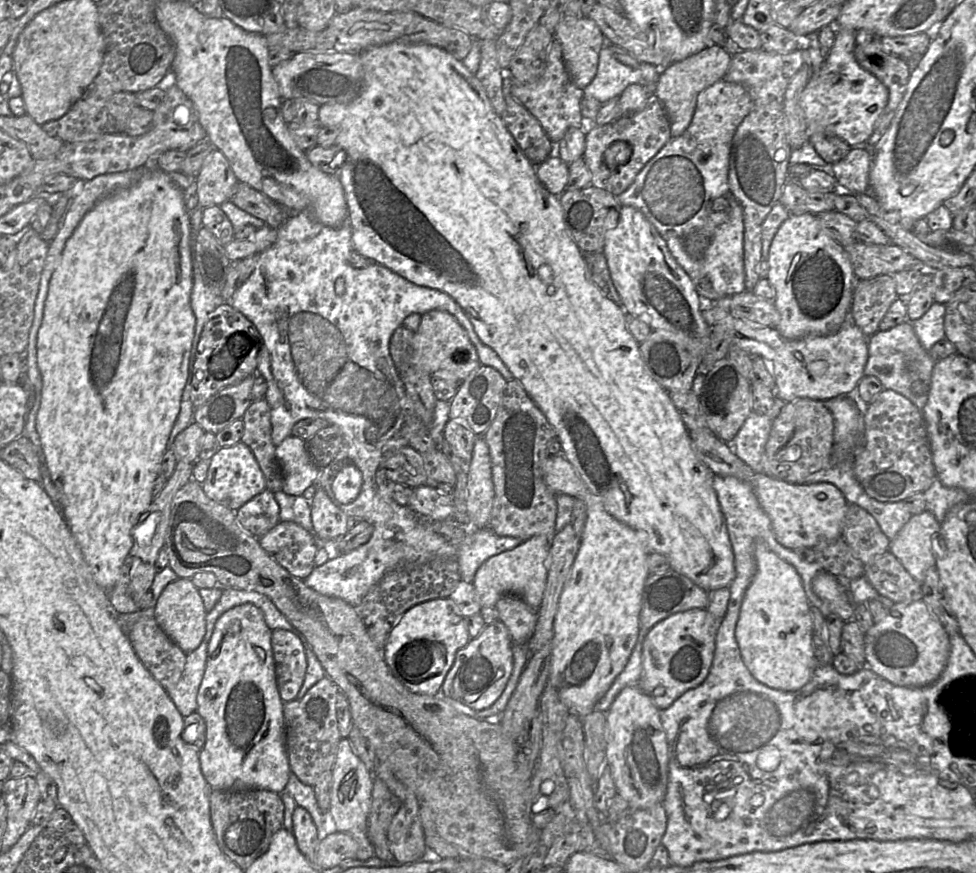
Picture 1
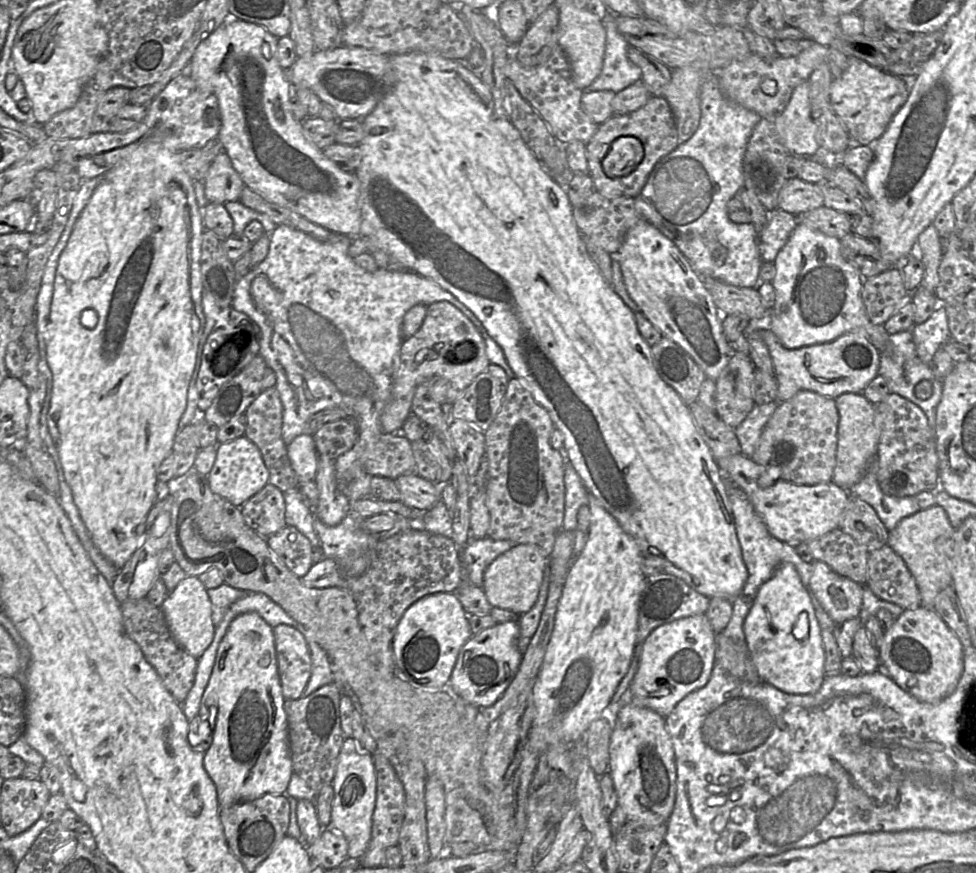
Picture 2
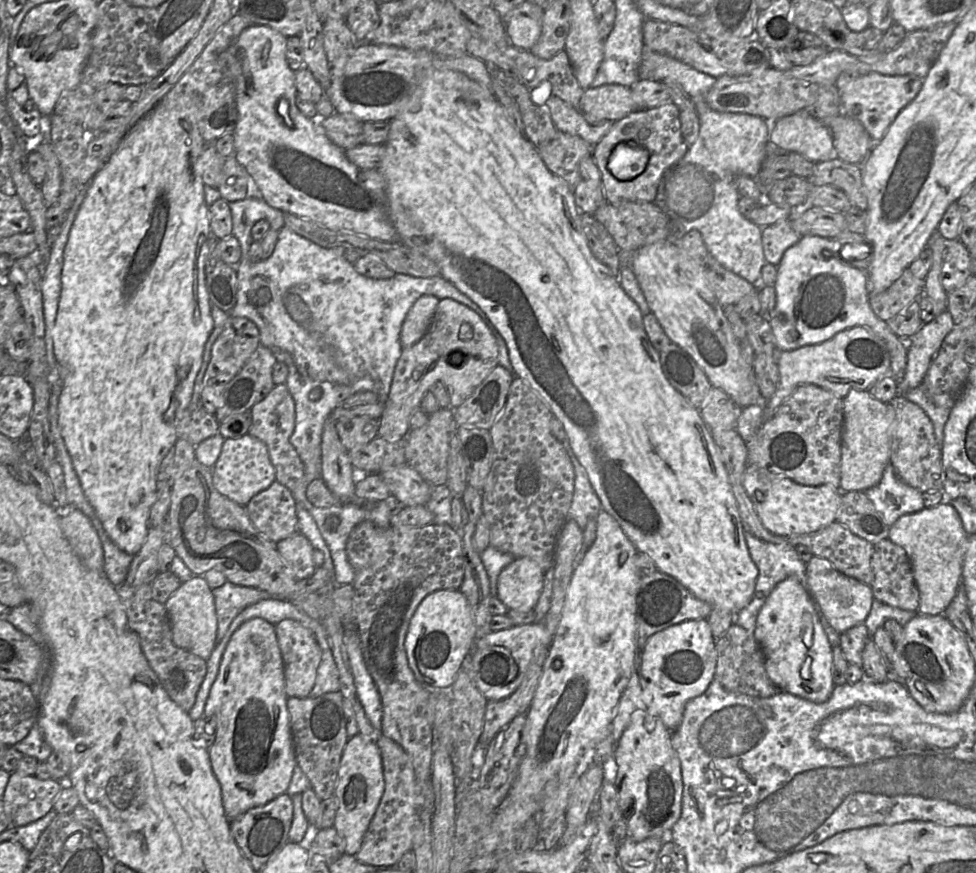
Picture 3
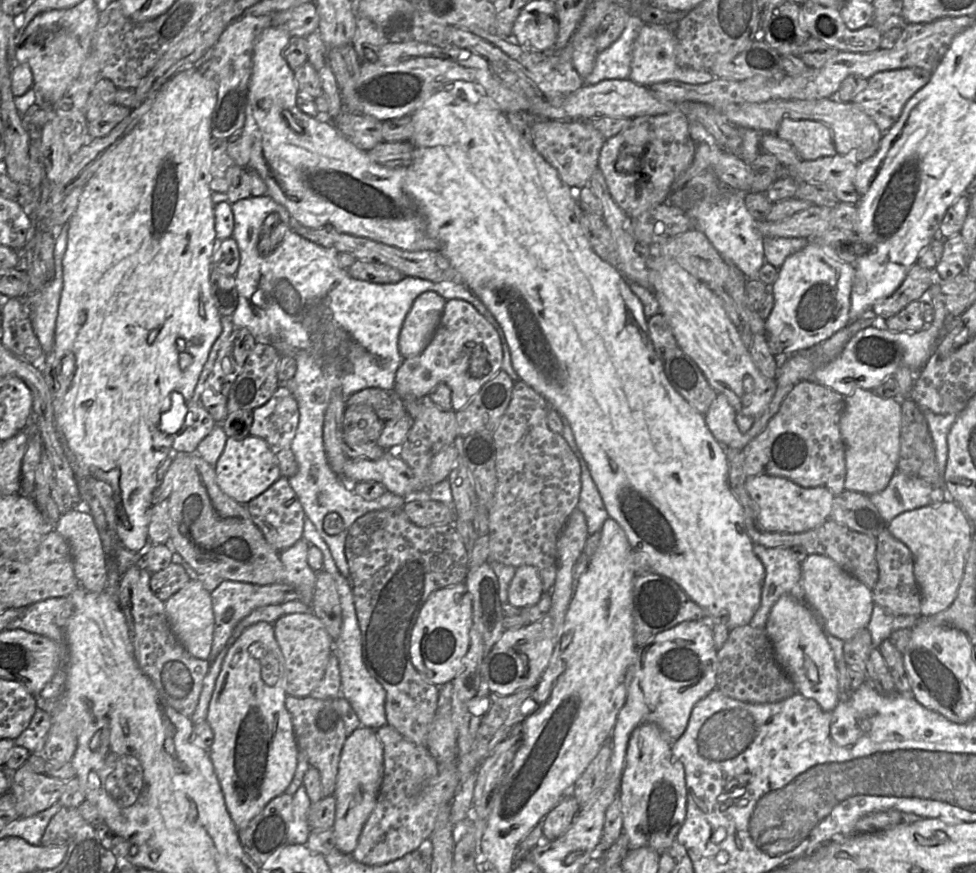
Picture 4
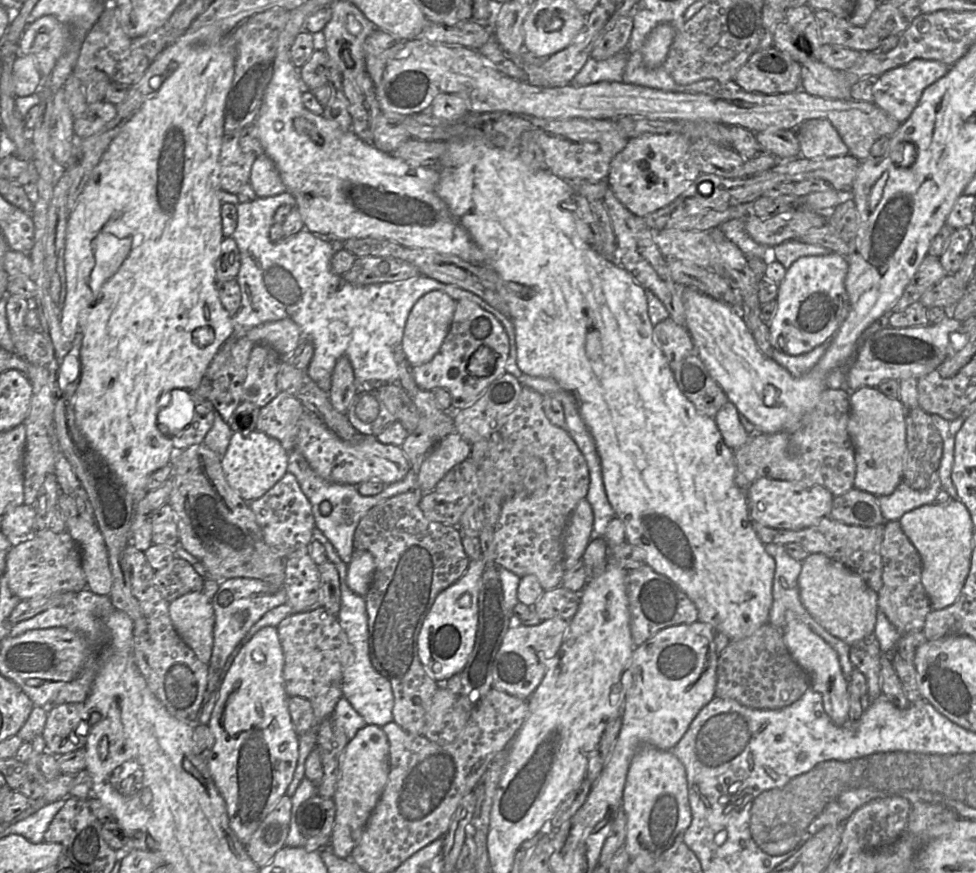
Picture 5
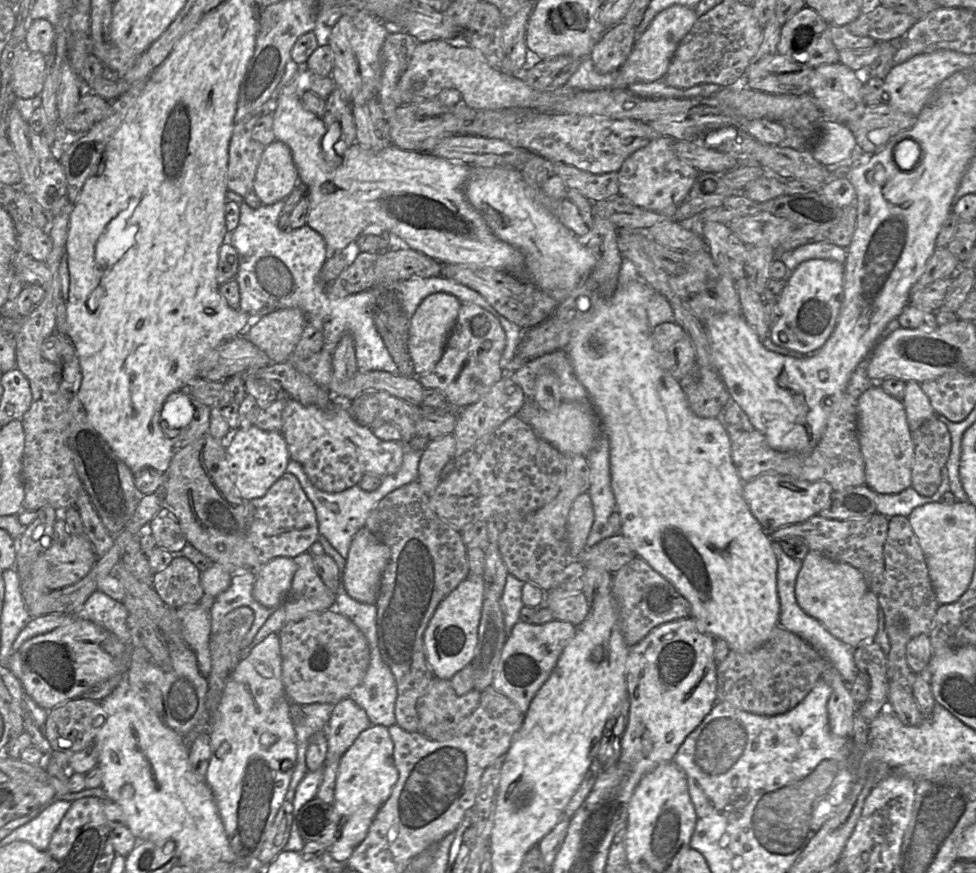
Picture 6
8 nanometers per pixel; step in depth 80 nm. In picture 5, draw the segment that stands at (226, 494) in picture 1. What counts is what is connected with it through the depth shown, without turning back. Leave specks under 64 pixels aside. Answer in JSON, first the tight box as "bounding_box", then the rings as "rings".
{"bounding_box":[221,429,289,503],"rings":[[[255,429],[248,435],[232,435],[221,465],[228,484],[248,503],[262,497],[284,476],[288,458],[289,452],[277,439]]]}

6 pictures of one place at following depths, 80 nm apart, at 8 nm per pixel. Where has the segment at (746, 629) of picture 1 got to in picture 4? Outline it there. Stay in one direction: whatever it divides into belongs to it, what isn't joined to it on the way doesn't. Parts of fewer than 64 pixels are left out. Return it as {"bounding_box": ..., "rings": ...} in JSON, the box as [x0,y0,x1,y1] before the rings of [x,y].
{"bounding_box":[764,595,842,711],"rings":[[[782,595],[773,605],[764,630],[773,645],[777,663],[793,682],[796,692],[814,700],[822,710],[832,711],[842,699],[838,687],[836,660],[822,625],[810,608],[806,601],[797,601],[790,595]]]}

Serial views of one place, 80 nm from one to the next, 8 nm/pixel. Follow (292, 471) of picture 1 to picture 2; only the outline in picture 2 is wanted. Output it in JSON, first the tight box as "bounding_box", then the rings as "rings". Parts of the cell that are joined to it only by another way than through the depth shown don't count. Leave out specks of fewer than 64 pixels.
{"bounding_box":[287,434,318,485],"rings":[[[308,434],[295,437],[287,445],[287,452],[299,485],[315,480],[318,454],[313,437]]]}

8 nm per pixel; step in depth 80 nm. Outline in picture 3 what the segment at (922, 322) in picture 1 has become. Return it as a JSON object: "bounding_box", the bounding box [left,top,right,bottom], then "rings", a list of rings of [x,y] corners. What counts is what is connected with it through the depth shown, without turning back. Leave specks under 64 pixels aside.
{"bounding_box":[898,310,953,396],"rings":[[[945,310],[929,323],[922,324],[920,329],[908,339],[907,366],[904,376],[898,383],[900,396],[922,384],[934,355],[953,327],[951,314]]]}

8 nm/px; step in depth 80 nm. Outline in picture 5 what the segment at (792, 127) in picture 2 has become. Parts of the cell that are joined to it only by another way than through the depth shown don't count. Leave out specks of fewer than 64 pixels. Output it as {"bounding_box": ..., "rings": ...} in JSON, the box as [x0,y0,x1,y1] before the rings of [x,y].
{"bounding_box":[794,120,849,159],"rings":[[[807,120],[794,132],[800,156],[805,159],[835,158],[849,154],[847,146],[828,120]]]}

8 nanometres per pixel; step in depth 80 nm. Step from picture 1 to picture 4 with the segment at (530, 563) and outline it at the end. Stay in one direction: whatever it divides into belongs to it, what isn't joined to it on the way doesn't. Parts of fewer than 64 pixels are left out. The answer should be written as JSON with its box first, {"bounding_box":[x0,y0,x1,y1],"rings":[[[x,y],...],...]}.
{"bounding_box":[508,565,543,609],"rings":[[[530,565],[516,568],[508,588],[508,603],[519,609],[535,605],[543,591],[538,570]]]}

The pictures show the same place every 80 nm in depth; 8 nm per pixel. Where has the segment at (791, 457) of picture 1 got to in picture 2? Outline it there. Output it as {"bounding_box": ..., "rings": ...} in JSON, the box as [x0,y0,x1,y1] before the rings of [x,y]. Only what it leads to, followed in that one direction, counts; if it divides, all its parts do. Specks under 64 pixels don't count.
{"bounding_box":[751,390,839,487],"rings":[[[801,390],[791,399],[781,402],[774,414],[771,416],[770,420],[764,427],[762,434],[760,436],[759,442],[757,444],[756,450],[752,454],[751,458],[755,463],[765,466],[766,474],[762,475],[759,479],[759,484],[761,487],[769,487],[776,480],[784,479],[786,481],[801,484],[801,485],[816,485],[819,483],[831,482],[833,479],[834,468],[836,465],[836,450],[838,442],[838,424],[839,424],[839,413],[836,407],[835,399],[820,395],[816,392],[809,390]]]}

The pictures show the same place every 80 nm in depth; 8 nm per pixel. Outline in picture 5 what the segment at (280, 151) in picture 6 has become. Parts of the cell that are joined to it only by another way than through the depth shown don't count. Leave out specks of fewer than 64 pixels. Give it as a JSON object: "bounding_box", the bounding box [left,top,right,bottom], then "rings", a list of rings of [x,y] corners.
{"bounding_box":[249,153,286,198],"rings":[[[264,153],[253,162],[249,184],[259,198],[267,198],[286,192],[274,162]]]}

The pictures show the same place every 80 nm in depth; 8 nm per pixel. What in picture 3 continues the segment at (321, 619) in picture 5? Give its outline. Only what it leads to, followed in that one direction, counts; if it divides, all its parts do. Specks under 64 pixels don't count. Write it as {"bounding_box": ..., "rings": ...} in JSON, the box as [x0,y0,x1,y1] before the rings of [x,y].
{"bounding_box":[275,619,321,697],"rings":[[[293,619],[275,625],[284,664],[285,692],[288,697],[309,697],[321,661],[321,648],[313,632]]]}

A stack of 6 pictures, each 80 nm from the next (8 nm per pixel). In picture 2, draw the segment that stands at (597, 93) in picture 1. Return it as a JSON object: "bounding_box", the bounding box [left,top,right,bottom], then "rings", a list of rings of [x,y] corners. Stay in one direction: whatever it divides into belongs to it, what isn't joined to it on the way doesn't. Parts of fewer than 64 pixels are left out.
{"bounding_box":[584,13,642,94],"rings":[[[608,13],[602,20],[606,32],[602,71],[584,91],[608,90],[617,94],[642,78],[641,68],[627,57],[630,46],[617,29],[616,16]]]}

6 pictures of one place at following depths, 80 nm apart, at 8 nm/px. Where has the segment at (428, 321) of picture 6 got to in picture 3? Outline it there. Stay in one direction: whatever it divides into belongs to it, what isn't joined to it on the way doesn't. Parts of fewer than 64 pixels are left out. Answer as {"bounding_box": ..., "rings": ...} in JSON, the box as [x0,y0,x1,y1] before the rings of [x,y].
{"bounding_box":[400,295,440,349],"rings":[[[433,295],[419,297],[407,313],[400,334],[402,349],[416,344],[428,331],[440,299]]]}

